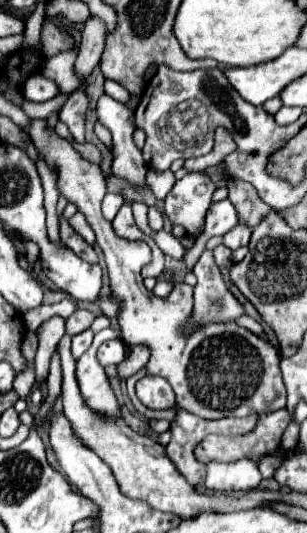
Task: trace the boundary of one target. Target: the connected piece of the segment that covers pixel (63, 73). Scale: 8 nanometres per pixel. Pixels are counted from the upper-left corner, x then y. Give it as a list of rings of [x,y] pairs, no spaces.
[[[60,52],[60,54],[44,60],[40,74],[50,78],[52,82],[56,82],[56,86],[62,94],[70,94],[80,84],[80,80],[76,80],[76,74],[72,72],[74,60],[76,60],[76,52]]]

